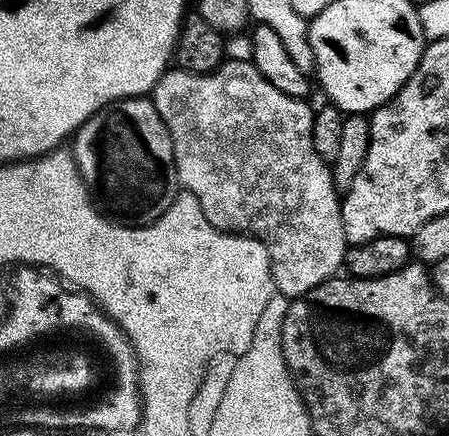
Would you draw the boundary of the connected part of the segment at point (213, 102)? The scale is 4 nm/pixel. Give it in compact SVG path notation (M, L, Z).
M232 58L223 62L218 70L207 74L195 74L180 68L171 68L157 81L151 91L151 97L156 111L163 117L172 138L180 187L199 200L199 204L203 208L203 216L207 216L207 220L211 220L211 224L216 230L258 238L269 249L273 279L279 288L279 292L285 295L286 299L292 300L311 292L311 288L323 284L344 267L347 243L343 232L341 198L333 179L332 167L325 163L315 150L311 133L314 128L315 110L312 105L309 106L310 103L306 99L289 97L280 92L279 88L274 87L262 76L252 64L252 61L248 59L232 60Z

